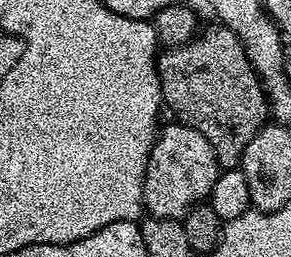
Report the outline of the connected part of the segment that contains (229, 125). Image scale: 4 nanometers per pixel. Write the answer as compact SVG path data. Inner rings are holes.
M220 24L204 30L185 45L166 49L166 54L164 51L158 57L161 100L176 121L207 136L207 144L215 148L218 167L237 168L243 148L270 121L270 103L239 36Z

